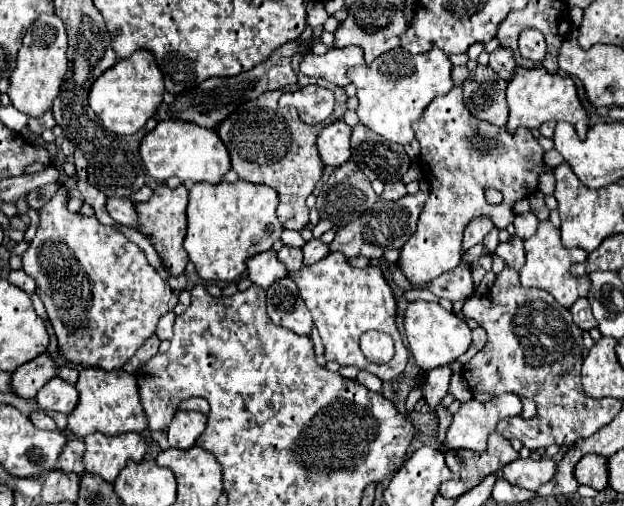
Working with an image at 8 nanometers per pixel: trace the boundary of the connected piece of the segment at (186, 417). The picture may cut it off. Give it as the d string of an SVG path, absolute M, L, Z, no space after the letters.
M177 411L169 425L169 445L175 449L189 449L205 431L207 417L197 411Z

